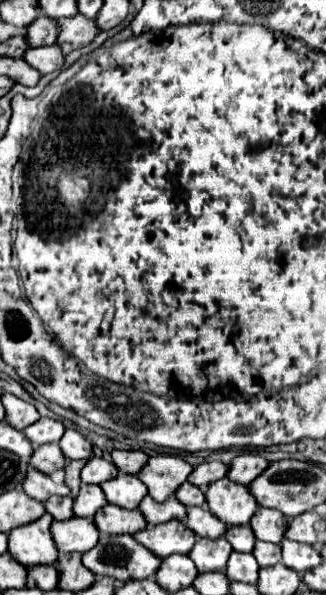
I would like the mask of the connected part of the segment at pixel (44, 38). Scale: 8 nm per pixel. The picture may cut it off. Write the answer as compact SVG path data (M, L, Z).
M39 16L29 28L27 28L27 42L31 46L47 46L55 44L55 36L59 34L57 20L51 20L47 16Z

